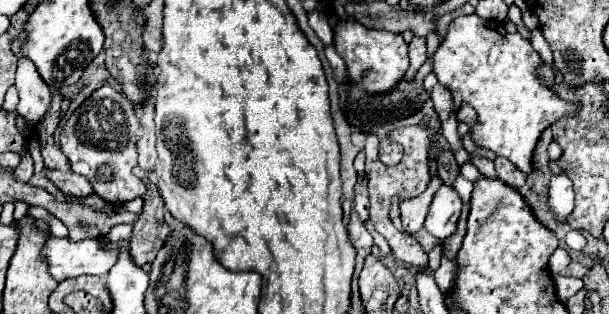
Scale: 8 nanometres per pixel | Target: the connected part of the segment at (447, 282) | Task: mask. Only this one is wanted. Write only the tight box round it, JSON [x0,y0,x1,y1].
[434,257,456,295]

